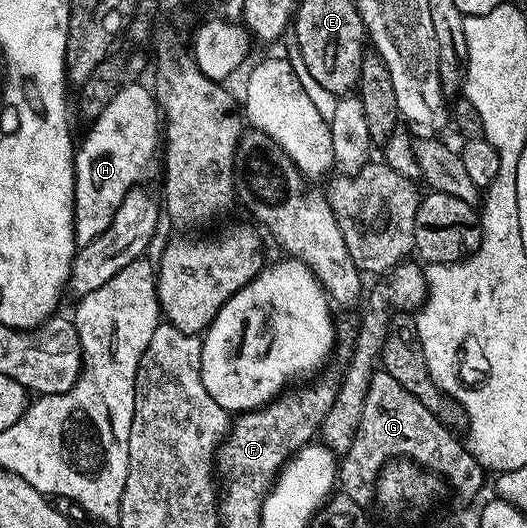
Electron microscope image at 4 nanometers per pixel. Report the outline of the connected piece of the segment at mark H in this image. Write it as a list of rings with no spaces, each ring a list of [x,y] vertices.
[[[142,82],[130,83],[121,88],[117,97],[105,105],[105,109],[90,124],[91,127],[78,144],[75,152],[75,241],[82,245],[93,241],[113,221],[117,209],[123,204],[123,198],[136,186],[135,183],[147,171],[151,158],[155,155],[155,146],[161,143],[161,108],[152,92],[143,88]]]

